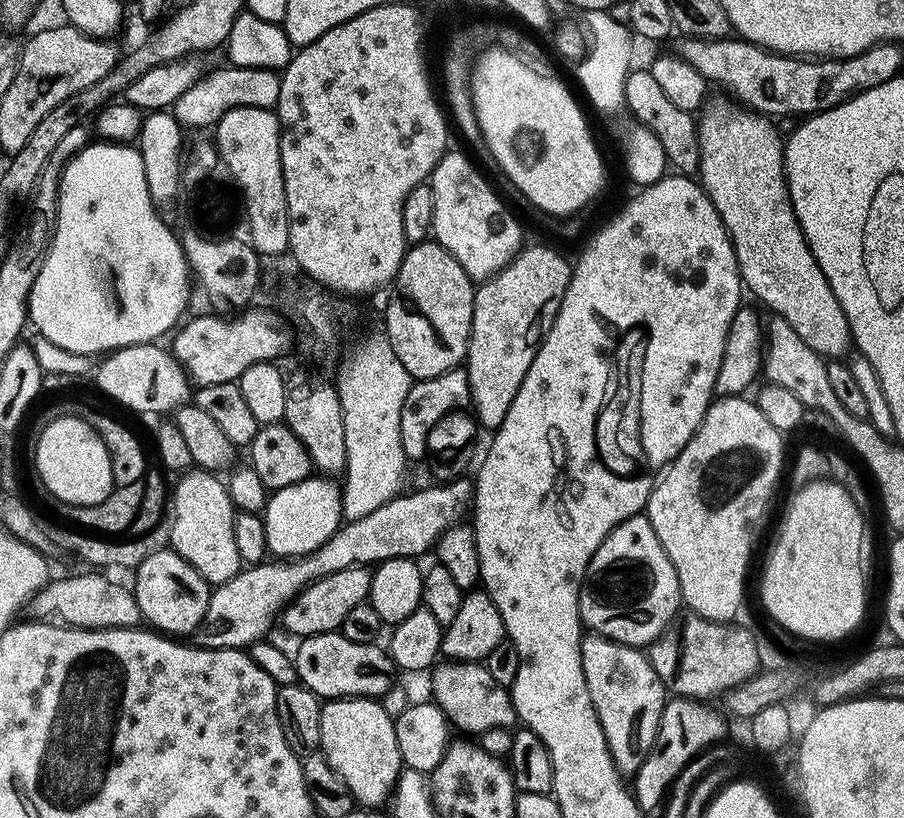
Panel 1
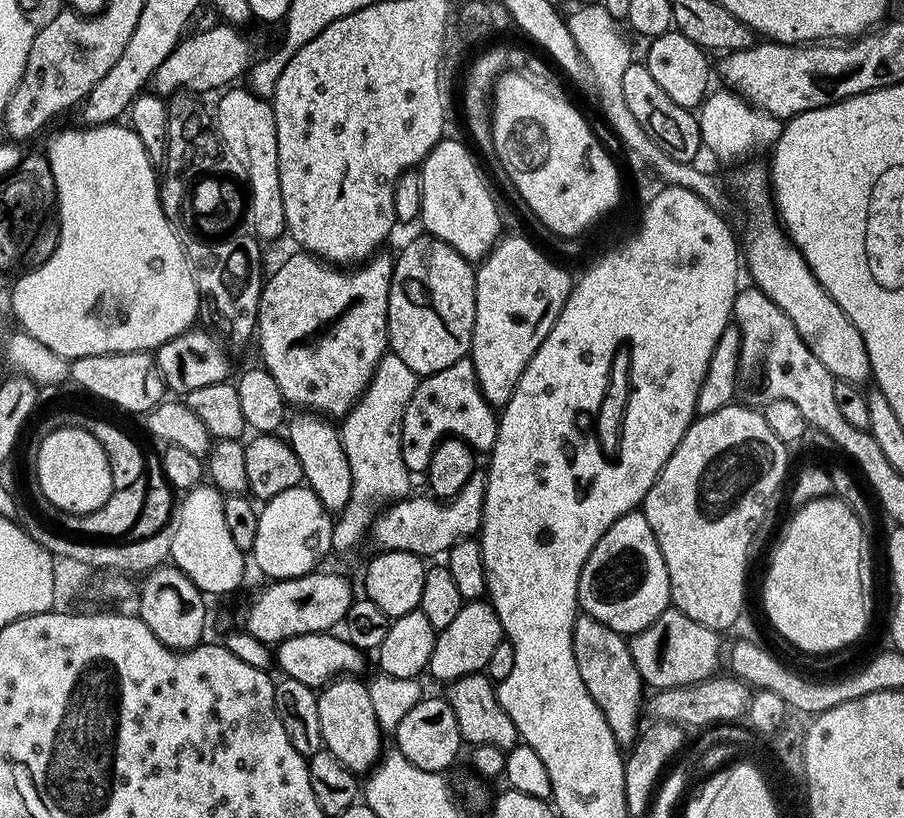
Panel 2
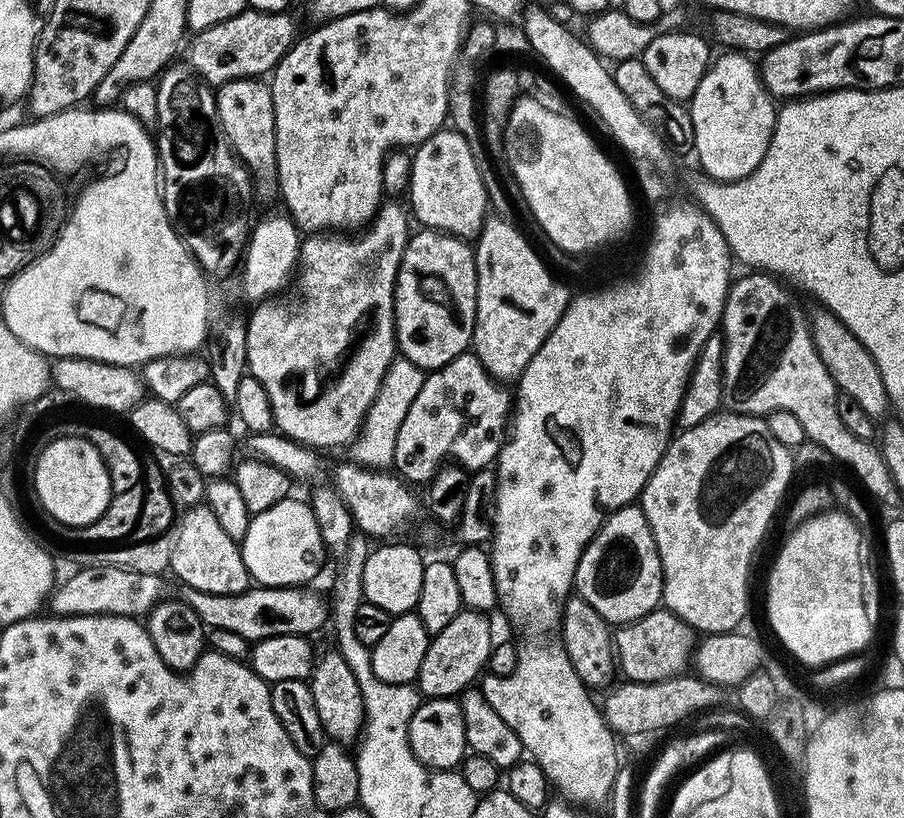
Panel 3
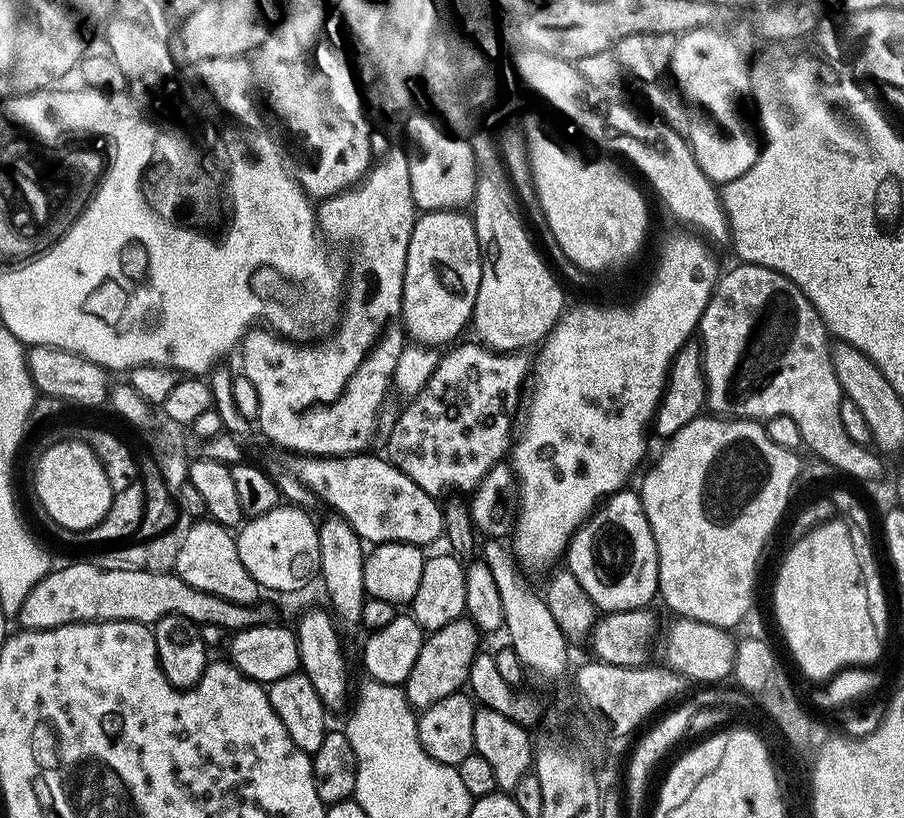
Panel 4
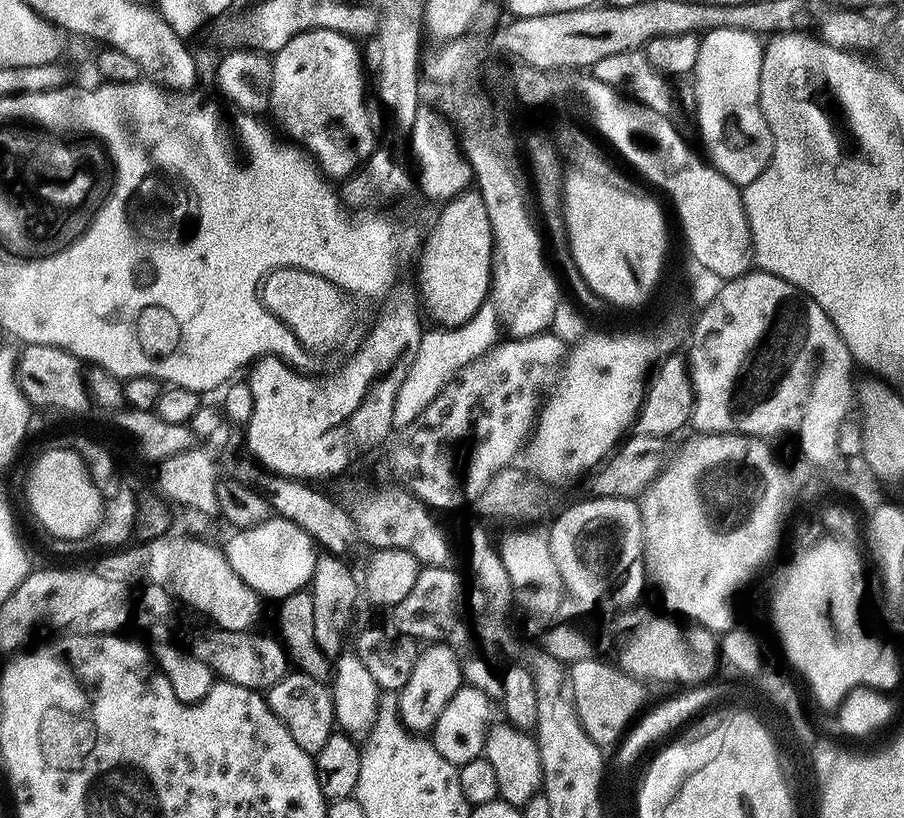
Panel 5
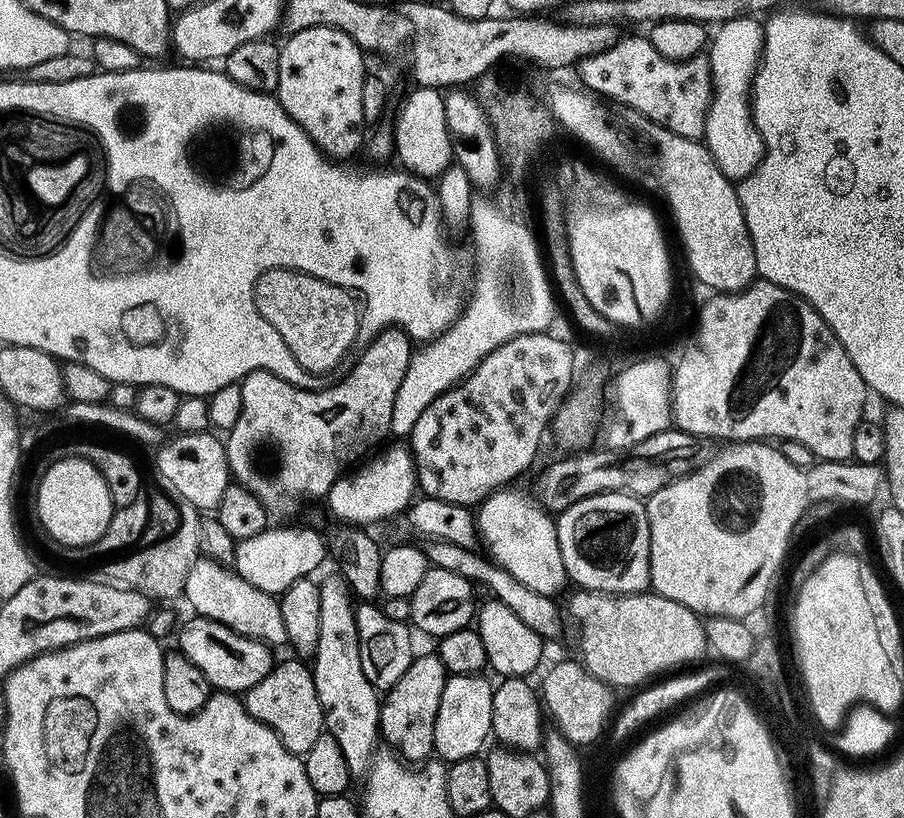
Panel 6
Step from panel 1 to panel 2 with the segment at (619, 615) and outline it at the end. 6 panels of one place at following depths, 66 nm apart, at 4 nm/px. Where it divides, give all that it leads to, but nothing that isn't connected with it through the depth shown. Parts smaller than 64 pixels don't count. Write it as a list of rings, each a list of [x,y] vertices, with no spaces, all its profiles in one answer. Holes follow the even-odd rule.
[[[643,511],[628,512],[598,538],[598,546],[594,546],[590,558],[586,558],[586,566],[582,566],[576,599],[583,615],[598,618],[598,622],[625,638],[646,630],[658,614],[669,608],[672,604],[670,574],[658,538],[654,530],[650,530]]]

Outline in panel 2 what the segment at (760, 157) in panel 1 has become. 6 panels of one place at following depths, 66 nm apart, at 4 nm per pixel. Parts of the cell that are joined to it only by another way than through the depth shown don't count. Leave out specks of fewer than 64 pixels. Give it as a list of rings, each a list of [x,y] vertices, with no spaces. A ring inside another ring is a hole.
[[[748,164],[738,169],[736,196],[748,211],[744,216],[744,236],[742,232],[742,260],[746,272],[748,268],[752,275],[751,283],[761,288],[784,311],[786,318],[794,322],[794,330],[798,330],[802,342],[806,342],[810,354],[814,354],[814,358],[826,366],[833,378],[851,384],[867,385],[872,367],[866,354],[866,342],[862,334],[858,334],[858,326],[846,318],[842,306],[830,298],[818,278],[814,278],[804,255],[788,239],[774,207],[769,169],[760,164]]]

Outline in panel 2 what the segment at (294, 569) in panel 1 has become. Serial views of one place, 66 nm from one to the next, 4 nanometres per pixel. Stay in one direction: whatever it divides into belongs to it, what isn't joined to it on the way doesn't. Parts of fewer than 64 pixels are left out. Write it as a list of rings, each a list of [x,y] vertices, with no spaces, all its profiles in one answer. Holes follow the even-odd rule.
[[[478,470],[458,490],[458,494],[447,502],[433,498],[431,495],[409,495],[389,503],[388,508],[379,513],[370,527],[370,540],[377,544],[377,549],[385,552],[409,552],[421,558],[428,556],[443,557],[458,542],[471,540],[480,531],[484,517],[484,499],[486,498],[485,473]]]

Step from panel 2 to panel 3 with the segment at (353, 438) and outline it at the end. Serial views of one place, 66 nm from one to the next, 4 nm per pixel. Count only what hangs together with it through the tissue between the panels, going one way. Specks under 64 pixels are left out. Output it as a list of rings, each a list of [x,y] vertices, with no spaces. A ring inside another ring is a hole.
[[[398,356],[389,366],[383,377],[380,390],[364,418],[362,429],[354,439],[350,452],[357,463],[373,470],[386,470],[393,465],[395,443],[398,440],[399,427],[406,416],[414,398],[422,388],[425,371],[408,359]]]

